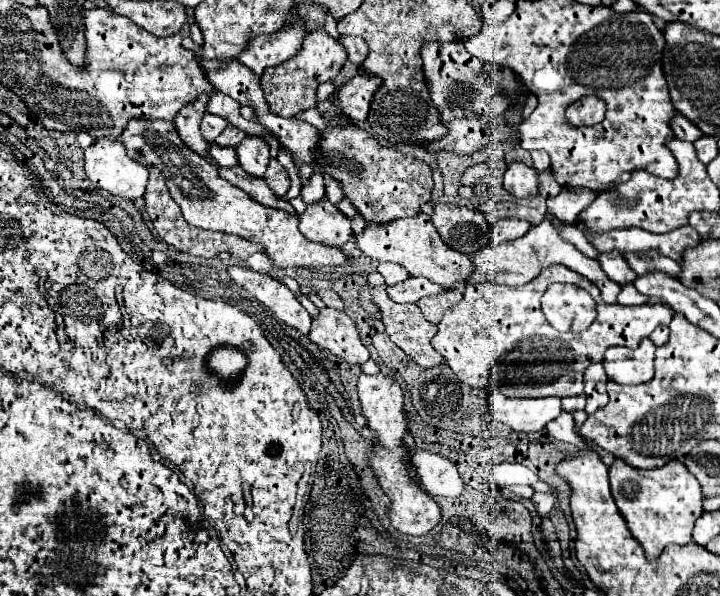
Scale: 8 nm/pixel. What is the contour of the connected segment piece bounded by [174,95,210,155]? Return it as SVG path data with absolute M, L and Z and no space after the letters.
M200 95L194 103L188 103L186 107L182 107L174 119L180 139L198 155L208 155L208 143L200 135L200 121L202 121L202 115L206 113L208 99L210 99L208 95Z

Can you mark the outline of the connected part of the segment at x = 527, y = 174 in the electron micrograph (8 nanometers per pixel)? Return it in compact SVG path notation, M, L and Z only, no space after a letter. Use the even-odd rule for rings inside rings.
M522 161L508 163L504 173L504 189L508 189L516 197L528 197L538 193L536 185L538 185L538 179L532 167L524 165Z

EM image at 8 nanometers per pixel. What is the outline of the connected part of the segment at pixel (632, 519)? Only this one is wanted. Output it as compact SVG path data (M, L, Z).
M616 459L610 467L612 497L628 523L630 533L644 547L648 559L658 559L662 549L670 543L686 545L692 541L694 521L702 515L702 491L698 479L686 471L680 461L666 463L660 469L638 471L622 459Z

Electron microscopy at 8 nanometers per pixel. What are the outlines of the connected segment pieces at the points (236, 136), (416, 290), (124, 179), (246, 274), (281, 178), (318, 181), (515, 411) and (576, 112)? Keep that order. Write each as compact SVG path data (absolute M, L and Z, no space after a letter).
M228 125L226 131L222 131L222 135L218 135L216 143L222 147L236 147L242 139L246 137L246 133L233 125Z
M410 277L396 287L388 287L388 295L396 303L418 303L422 297L440 295L446 287L436 285L424 277Z
M110 139L94 141L88 149L84 149L84 169L86 169L88 179L96 187L100 187L112 195L118 195L122 199L136 199L136 197L144 195L146 181L148 181L148 169L144 165L140 165L138 161L130 159L120 141L110 141Z
M232 265L228 267L228 275L234 283L244 287L250 295L254 295L260 303L264 303L280 321L292 325L294 329L310 329L310 315L308 311L298 303L294 293L278 279L272 279L270 275L262 275L258 271Z
M270 159L264 179L266 179L268 187L270 187L278 197L284 197L284 193L286 193L288 187L290 187L290 177L288 177L286 169L278 163L278 159Z
M310 177L308 183L302 187L302 193L300 197L304 199L304 202L308 204L316 203L324 197L324 177Z
M500 391L490 393L488 409L494 419L506 423L514 431L524 431L524 433L542 431L546 423L556 419L562 411L558 397L510 399Z
M582 97L566 109L566 121L570 125L596 125L604 119L606 103L598 97Z

